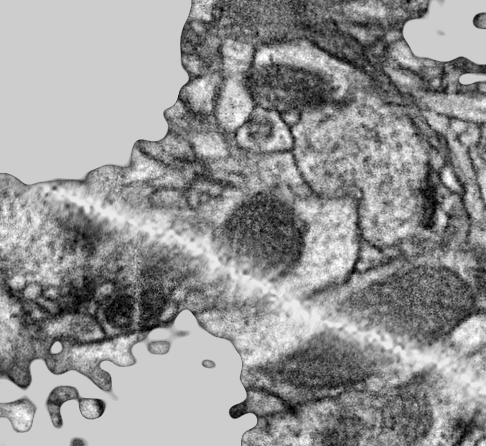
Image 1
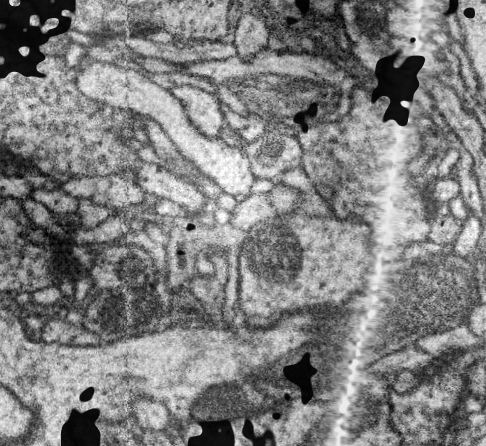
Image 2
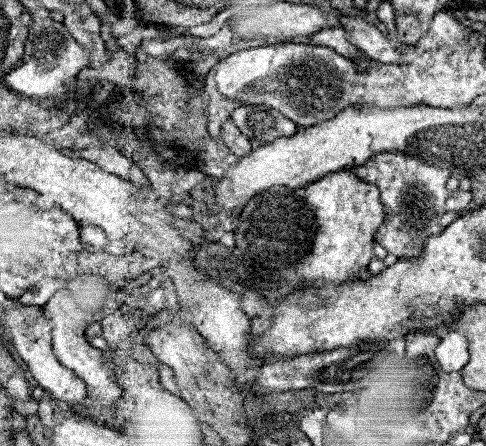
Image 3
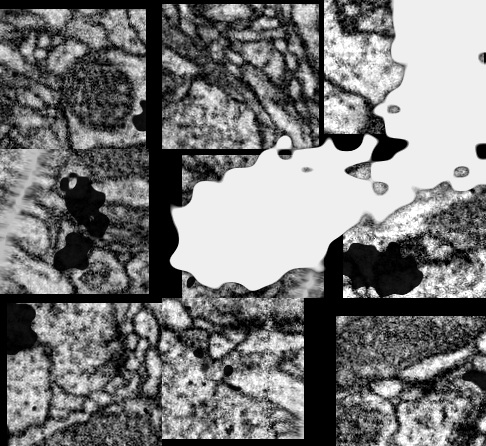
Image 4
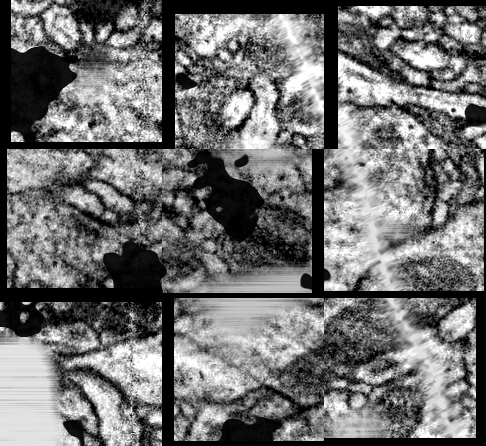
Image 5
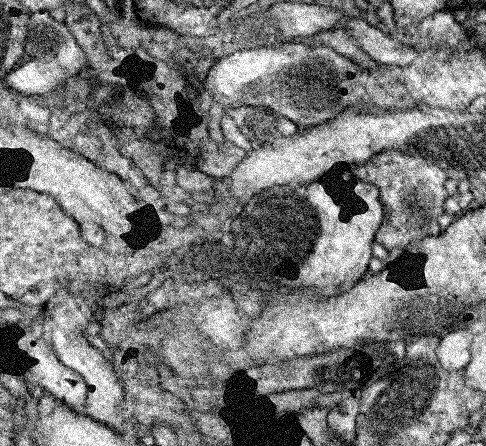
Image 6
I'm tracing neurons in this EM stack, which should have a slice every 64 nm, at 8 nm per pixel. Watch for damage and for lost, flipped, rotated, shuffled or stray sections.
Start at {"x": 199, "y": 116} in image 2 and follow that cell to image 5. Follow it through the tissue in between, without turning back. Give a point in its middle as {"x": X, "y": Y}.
{"x": 235, "y": 109}

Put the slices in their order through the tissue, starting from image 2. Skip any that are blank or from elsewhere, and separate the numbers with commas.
2, 4, 1, 5, 6, 3

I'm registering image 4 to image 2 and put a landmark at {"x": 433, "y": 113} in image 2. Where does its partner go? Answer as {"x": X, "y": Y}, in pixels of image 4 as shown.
{"x": 268, "y": 113}

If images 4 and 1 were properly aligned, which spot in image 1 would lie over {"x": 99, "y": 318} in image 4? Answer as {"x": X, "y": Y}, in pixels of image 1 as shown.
{"x": 405, "y": 170}

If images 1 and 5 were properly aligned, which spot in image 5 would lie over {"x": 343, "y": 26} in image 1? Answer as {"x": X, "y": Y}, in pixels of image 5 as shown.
{"x": 360, "y": 28}

